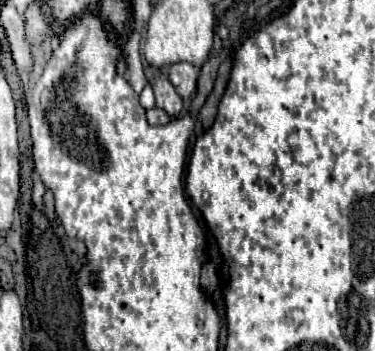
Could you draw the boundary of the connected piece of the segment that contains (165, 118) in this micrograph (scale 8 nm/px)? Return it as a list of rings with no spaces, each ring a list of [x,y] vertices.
[[[160,108],[148,110],[146,116],[148,116],[148,122],[150,122],[152,126],[160,126],[160,124],[168,124],[168,122],[170,122],[170,116],[168,116],[164,110],[160,110]]]

